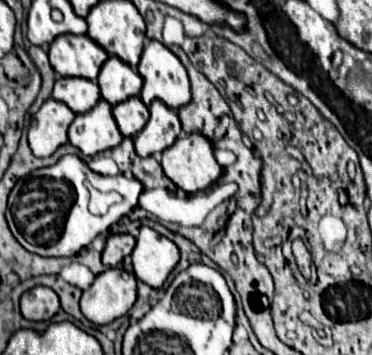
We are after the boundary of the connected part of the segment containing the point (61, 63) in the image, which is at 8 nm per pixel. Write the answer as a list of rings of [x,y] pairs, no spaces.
[[[61,34],[51,42],[49,62],[61,76],[79,76],[97,80],[97,74],[107,60],[107,52],[89,36]]]

